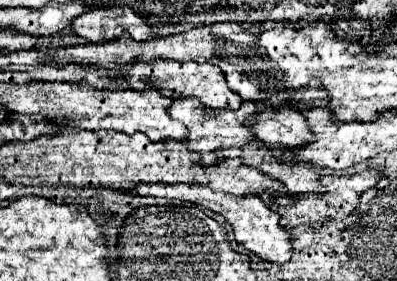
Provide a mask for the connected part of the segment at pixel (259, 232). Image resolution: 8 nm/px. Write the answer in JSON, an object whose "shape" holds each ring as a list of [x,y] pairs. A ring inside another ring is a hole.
{"shape":[[[201,187],[201,207],[211,209],[225,217],[225,221],[235,231],[235,241],[243,245],[249,253],[255,253],[263,261],[271,261],[283,265],[291,259],[291,233],[279,225],[279,213],[271,211],[261,199],[257,197],[231,197],[209,191],[209,187]]]}

